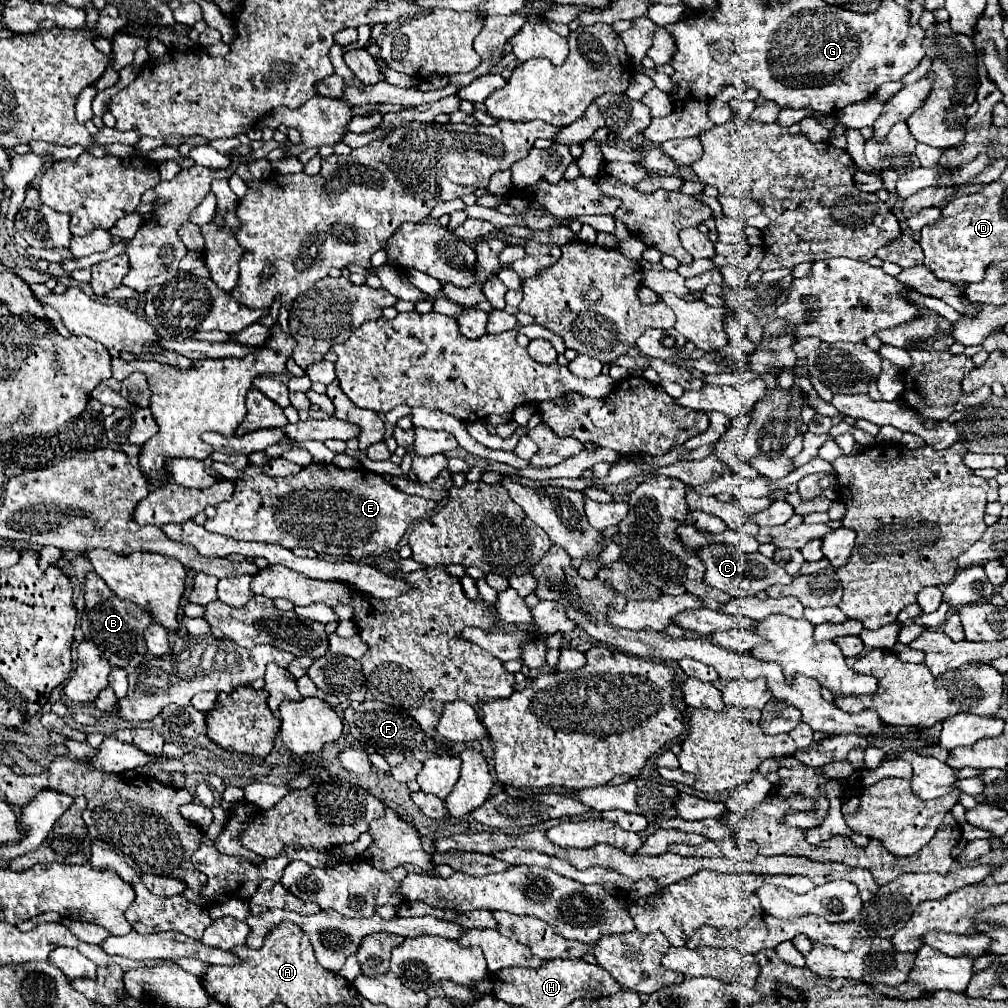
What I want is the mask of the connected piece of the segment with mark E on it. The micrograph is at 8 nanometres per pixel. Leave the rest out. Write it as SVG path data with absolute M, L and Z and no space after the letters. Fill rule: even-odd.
M310 463L298 475L292 477L268 477L260 467L246 467L246 477L236 481L236 493L232 501L220 503L214 519L206 519L204 527L212 533L236 541L258 541L258 543L278 543L286 549L312 547L320 555L344 555L354 561L372 561L380 553L394 549L400 537L406 533L408 525L422 519L436 509L436 501L428 501L418 495L406 495L388 483L382 475L358 469L340 469L336 465Z

